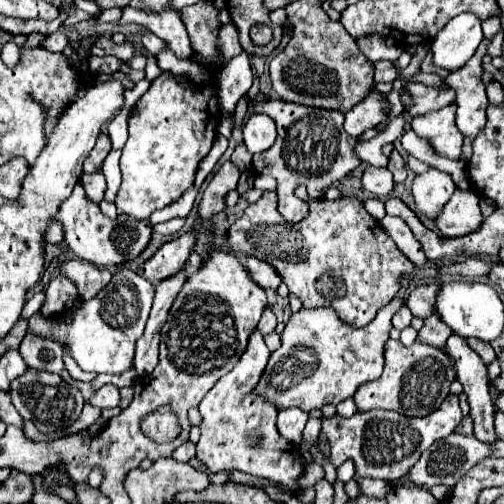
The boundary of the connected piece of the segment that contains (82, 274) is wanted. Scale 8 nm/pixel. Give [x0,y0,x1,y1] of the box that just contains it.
[59,261,111,299]

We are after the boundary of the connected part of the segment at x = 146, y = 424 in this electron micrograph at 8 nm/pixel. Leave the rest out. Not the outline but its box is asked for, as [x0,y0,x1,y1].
[139,405,181,443]

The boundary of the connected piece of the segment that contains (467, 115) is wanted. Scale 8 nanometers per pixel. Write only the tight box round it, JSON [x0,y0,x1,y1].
[445,15,501,137]

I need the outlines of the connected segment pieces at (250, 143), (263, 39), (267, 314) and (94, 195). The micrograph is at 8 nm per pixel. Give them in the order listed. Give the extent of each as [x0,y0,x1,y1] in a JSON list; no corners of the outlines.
[[243,115,275,155],[251,25,273,45],[257,305,277,335],[81,171,107,203]]

